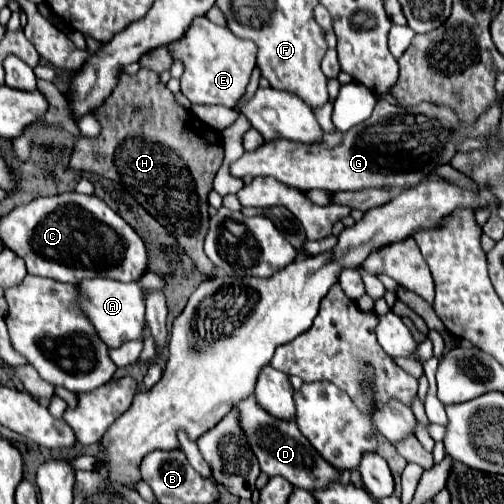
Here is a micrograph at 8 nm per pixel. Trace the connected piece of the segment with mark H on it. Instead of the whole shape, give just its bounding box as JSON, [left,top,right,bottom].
[69,68,223,278]

